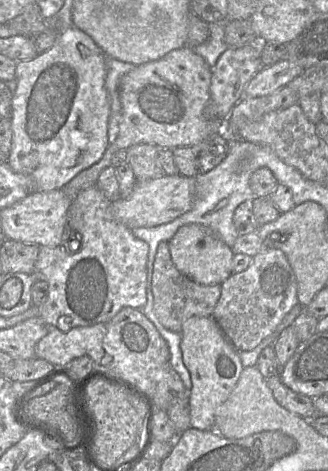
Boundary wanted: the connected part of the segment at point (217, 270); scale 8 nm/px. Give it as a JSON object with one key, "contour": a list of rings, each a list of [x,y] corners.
{"contour":[[[200,224],[181,226],[168,241],[171,258],[176,268],[200,285],[221,285],[233,272],[232,248]]]}

